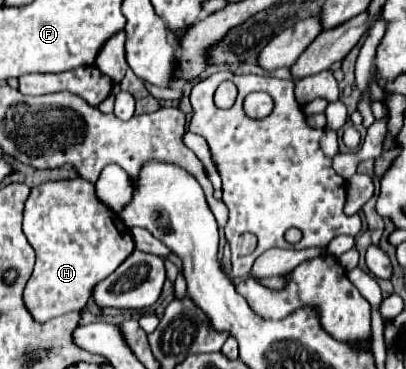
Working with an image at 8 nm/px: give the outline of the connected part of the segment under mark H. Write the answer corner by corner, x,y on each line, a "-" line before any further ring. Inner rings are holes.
86,179
48,181
31,189
24,206
22,226
26,239
36,249
36,267
26,285
24,301
38,323
46,323
48,319
68,311
84,309
92,297
92,287
96,287
100,279
106,279
110,273
114,273
118,265
122,265
122,261
134,251
132,233
122,225
118,215
96,197
94,185

